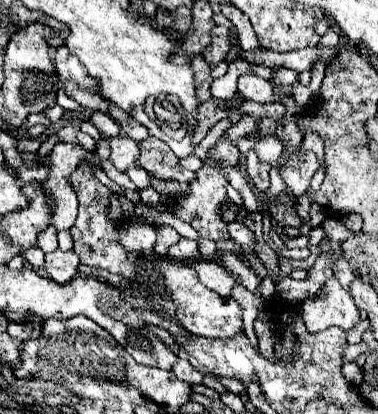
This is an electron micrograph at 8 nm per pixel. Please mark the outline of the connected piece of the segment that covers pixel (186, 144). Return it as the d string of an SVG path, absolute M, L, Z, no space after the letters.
M195 129L189 131L189 133L185 135L185 139L181 139L181 141L175 141L175 139L165 139L165 141L169 143L171 151L173 151L177 157L183 159L183 157L193 155L193 135L195 135Z

